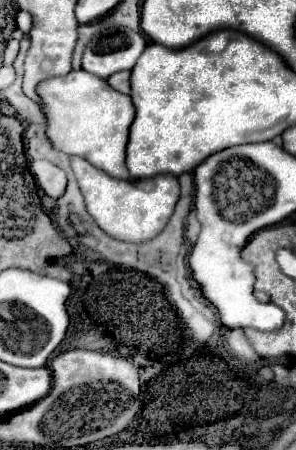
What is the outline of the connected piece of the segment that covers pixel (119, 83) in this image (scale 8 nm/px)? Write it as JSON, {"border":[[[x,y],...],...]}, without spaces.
{"border":[[[123,70],[123,72],[117,72],[117,74],[109,76],[107,82],[109,82],[115,90],[119,90],[119,92],[123,92],[123,94],[131,94],[131,72],[129,72],[129,70]]]}

